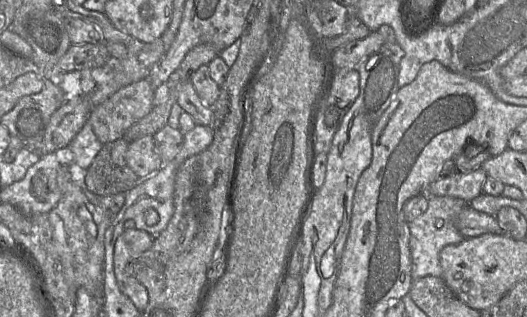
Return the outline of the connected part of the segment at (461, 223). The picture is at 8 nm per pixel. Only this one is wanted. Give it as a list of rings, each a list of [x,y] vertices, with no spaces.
[[[470,205],[459,212],[454,224],[464,238],[478,237],[486,233],[504,234],[496,217],[477,211]]]

